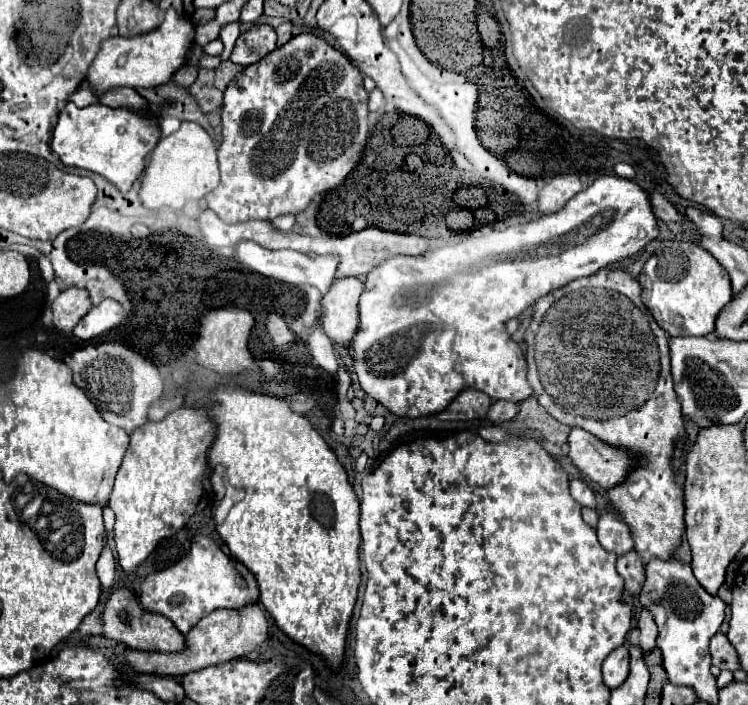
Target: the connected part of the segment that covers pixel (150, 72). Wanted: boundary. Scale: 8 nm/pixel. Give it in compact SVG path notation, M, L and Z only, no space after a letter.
M170 8L166 12L164 22L156 30L144 36L132 36L132 38L112 36L102 42L100 52L94 58L86 76L90 90L94 96L98 96L118 86L154 88L154 86L166 84L170 76L180 66L184 66L186 50L192 46L192 42L194 42L194 24L190 22L190 18L178 18L174 8Z

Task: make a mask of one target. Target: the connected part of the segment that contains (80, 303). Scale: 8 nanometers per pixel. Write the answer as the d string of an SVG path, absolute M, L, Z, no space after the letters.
M66 288L58 294L58 298L52 304L54 326L58 330L72 332L72 328L84 318L84 314L88 314L90 308L92 302L84 288Z

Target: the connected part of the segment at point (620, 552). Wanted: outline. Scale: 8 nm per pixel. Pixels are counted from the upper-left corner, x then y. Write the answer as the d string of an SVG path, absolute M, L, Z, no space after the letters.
M610 512L600 514L596 534L598 534L598 540L600 540L602 548L608 550L608 552L614 552L616 556L624 556L634 548L634 542L632 542L628 526L622 524L622 520L616 518Z

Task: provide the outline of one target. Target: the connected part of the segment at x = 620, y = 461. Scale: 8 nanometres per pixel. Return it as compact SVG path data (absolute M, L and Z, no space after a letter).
M572 428L568 436L568 458L574 462L574 466L592 482L596 482L602 488L612 488L620 484L628 470L636 466L624 450L616 450L612 446L606 446L592 434L580 428Z

